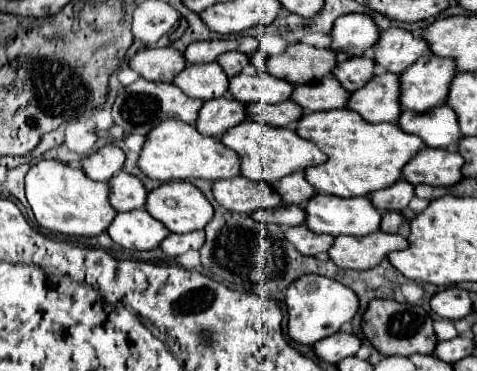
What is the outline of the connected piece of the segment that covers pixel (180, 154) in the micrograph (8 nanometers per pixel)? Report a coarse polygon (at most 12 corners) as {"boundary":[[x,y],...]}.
{"boundary":[[162,121],[140,169],[162,183],[240,175],[240,157],[194,125]]}

